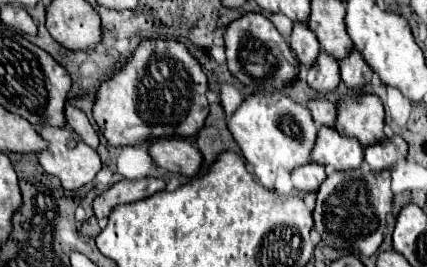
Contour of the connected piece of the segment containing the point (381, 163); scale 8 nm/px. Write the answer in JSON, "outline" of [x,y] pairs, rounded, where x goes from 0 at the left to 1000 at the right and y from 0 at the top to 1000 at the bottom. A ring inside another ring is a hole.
{"outline":[[[937,506],[899,513],[895,528],[881,528],[876,543],[862,543],[852,558],[852,603],[867,618],[871,640],[918,633],[927,596],[946,596],[956,566],[951,528]]]}

